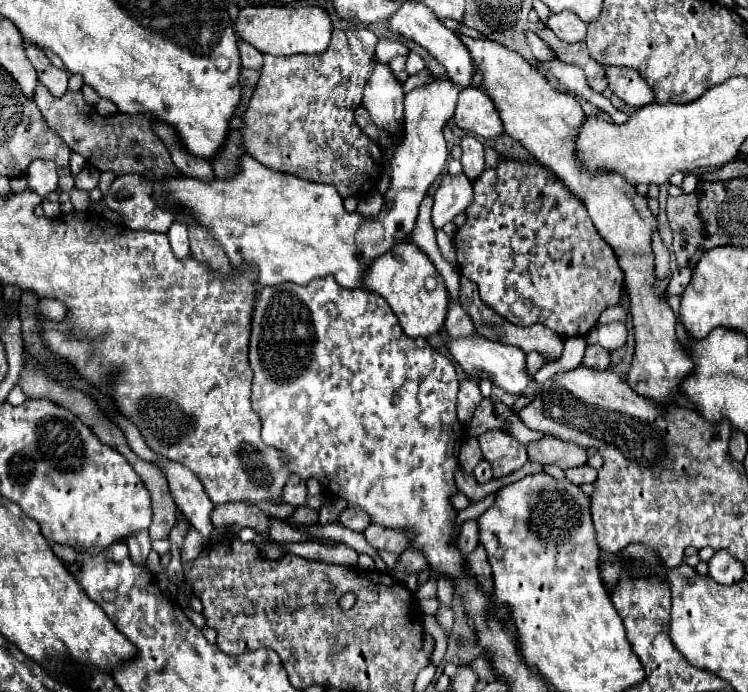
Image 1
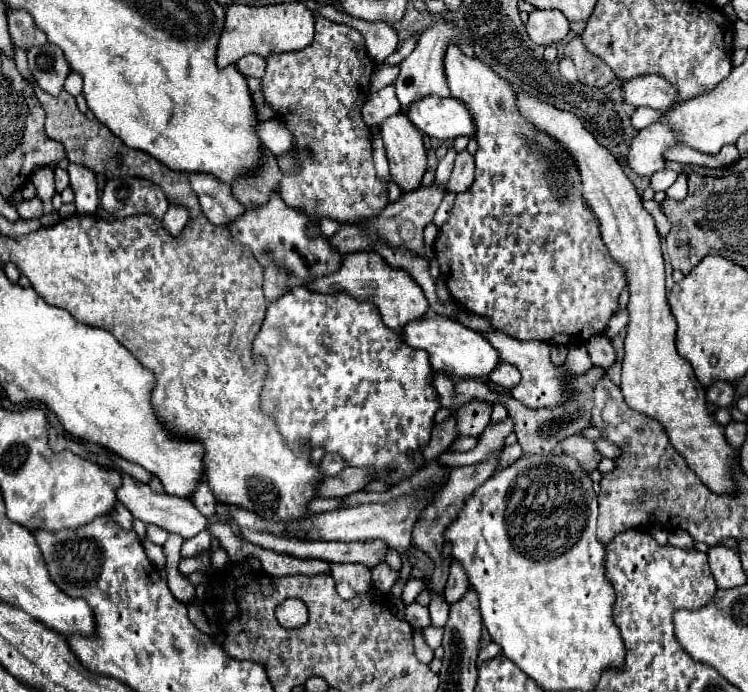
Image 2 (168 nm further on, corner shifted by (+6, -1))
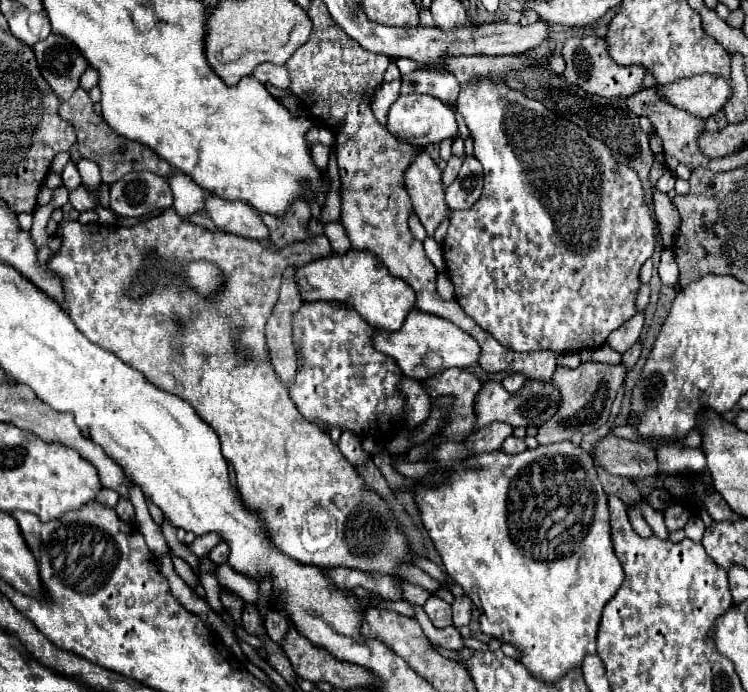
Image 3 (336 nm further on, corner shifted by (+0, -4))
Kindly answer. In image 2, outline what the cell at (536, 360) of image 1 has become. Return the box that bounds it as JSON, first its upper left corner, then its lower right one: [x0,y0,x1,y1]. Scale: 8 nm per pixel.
[490,363,520,389]

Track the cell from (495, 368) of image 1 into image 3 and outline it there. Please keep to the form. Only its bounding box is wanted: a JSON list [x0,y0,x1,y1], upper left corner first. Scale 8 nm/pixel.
[374,308,480,380]

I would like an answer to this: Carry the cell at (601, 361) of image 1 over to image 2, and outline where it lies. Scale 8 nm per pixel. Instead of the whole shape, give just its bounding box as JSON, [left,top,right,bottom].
[586,335,616,369]

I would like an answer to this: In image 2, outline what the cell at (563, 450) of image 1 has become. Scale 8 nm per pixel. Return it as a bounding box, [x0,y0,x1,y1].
[562,435,602,471]

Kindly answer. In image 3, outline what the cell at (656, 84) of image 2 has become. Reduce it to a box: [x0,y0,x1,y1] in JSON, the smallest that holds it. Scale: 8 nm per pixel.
[656,76,730,118]

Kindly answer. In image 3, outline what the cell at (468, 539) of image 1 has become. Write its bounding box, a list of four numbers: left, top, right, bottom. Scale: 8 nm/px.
[452,594,472,626]

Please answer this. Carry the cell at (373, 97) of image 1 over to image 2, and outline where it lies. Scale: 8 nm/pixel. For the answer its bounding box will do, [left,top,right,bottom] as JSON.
[380,113,426,193]

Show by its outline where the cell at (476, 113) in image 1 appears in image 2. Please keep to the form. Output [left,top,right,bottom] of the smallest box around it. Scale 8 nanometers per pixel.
[402,95,474,141]

